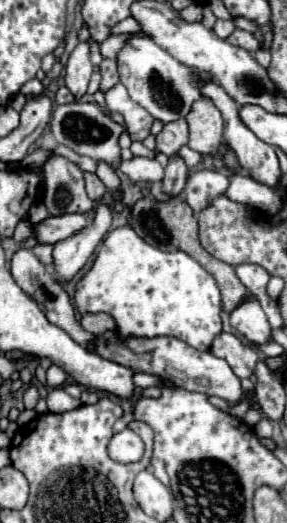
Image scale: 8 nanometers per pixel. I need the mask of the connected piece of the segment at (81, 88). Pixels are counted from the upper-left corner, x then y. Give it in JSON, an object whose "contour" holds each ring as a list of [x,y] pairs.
{"contour":[[[80,42],[68,56],[66,64],[66,86],[76,98],[82,98],[86,94],[92,72],[94,64],[90,62],[90,46],[88,42]]]}

